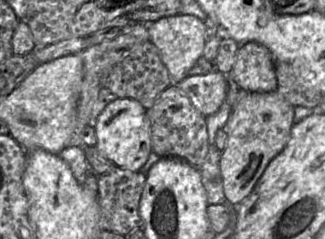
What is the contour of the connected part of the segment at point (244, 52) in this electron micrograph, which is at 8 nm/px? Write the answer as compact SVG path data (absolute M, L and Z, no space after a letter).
M258 42L239 45L229 76L245 92L272 92L277 89L275 60L270 50Z

